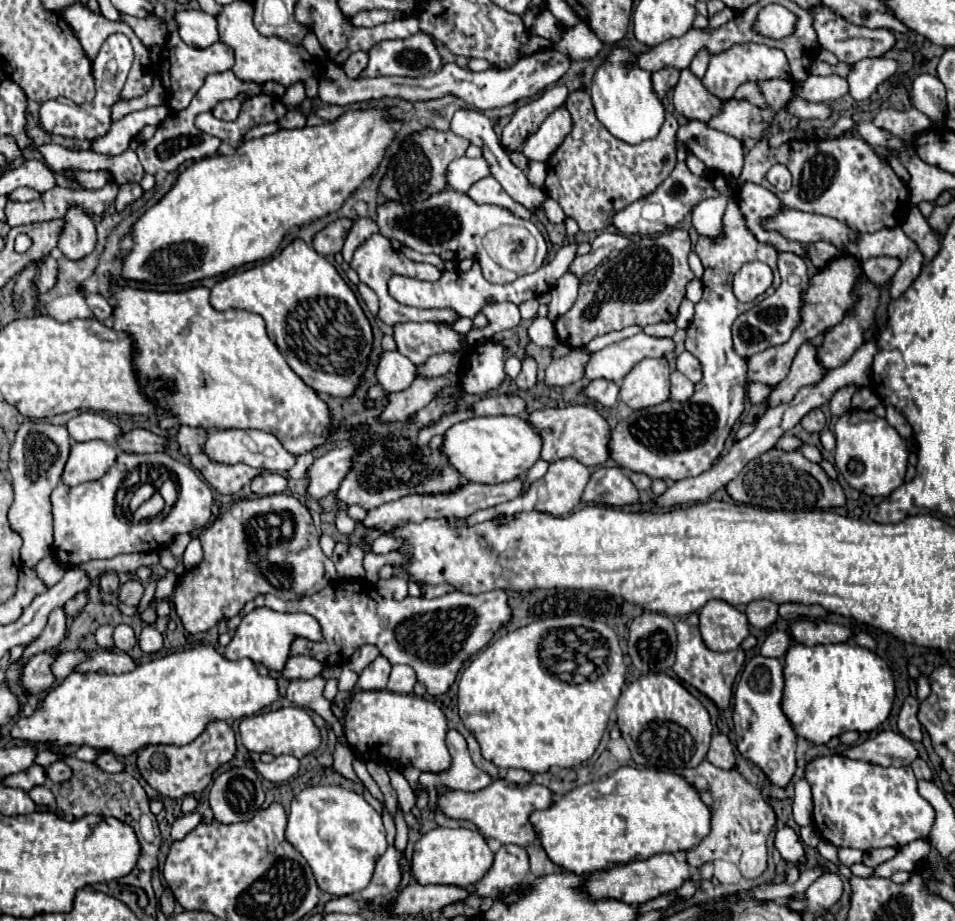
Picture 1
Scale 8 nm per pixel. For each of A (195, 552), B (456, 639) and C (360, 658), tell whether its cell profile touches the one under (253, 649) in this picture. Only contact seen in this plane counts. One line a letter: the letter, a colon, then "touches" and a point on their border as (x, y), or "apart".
A: apart
B: touches (307, 639)
C: apart

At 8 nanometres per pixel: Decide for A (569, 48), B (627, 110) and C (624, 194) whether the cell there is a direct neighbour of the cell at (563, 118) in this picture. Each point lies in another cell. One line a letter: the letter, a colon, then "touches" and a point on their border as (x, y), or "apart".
A: apart
B: apart
C: touches (565, 135)

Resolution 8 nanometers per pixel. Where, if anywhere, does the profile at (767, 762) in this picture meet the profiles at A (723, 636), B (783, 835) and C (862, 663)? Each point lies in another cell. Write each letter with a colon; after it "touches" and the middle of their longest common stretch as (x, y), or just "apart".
A: apart
B: apart
C: touches (782, 701)

